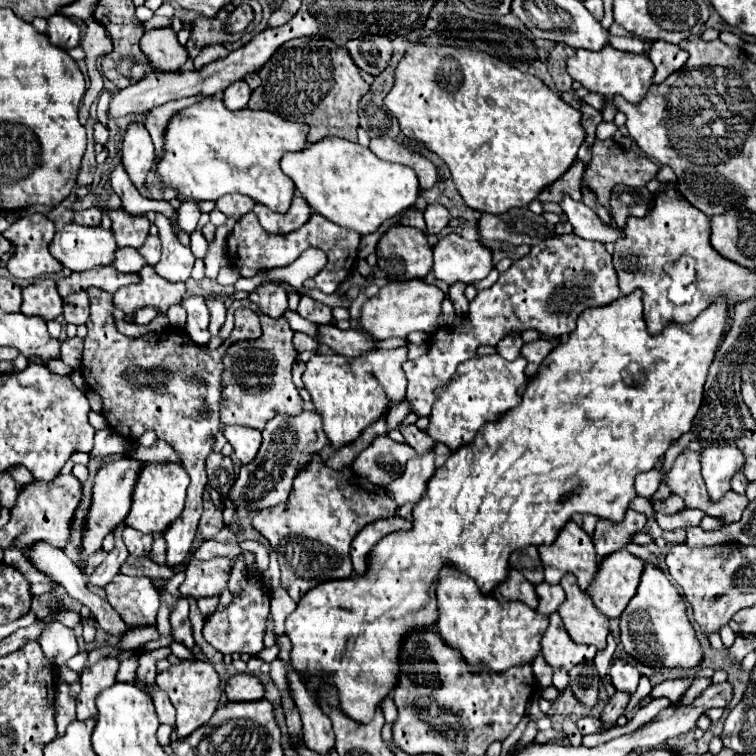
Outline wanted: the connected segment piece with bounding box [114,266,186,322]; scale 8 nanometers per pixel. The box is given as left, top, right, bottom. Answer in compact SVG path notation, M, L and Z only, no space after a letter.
M144 266L140 270L140 282L132 284L130 288L120 288L114 294L114 306L124 312L126 322L134 322L134 312L146 306L152 306L158 310L158 314L166 314L170 306L180 304L186 286L182 282L172 284L164 278L160 278L152 266Z

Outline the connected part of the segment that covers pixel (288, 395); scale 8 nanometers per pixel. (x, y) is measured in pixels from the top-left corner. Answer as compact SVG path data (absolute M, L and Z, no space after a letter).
M258 312L262 322L262 338L256 342L238 342L228 348L224 358L224 376L222 376L222 402L220 402L220 422L224 426L238 424L256 430L264 430L266 422L276 414L296 416L302 412L302 398L292 384L292 362L296 362L296 348L292 344L294 330L286 318L272 320Z

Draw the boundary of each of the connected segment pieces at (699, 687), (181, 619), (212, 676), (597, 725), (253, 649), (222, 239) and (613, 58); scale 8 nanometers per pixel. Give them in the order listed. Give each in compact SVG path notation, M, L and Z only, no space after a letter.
M696 678L694 682L692 682L692 686L688 688L688 692L684 694L684 698L678 702L678 706L684 706L684 704L690 704L702 690L706 690L708 686L712 684L712 680L710 678Z
M180 598L172 610L170 622L172 622L172 636L178 642L184 642L188 648L194 648L194 638L192 638L192 626L188 620L188 610L190 604L186 598Z
M182 660L180 664L172 664L168 670L160 672L156 676L156 684L164 692L168 692L170 702L176 708L174 730L176 730L178 738L186 738L196 728L204 726L212 718L214 710L218 708L218 702L222 700L222 688L220 688L218 672L214 670L214 666L210 662L204 662L204 660L196 660L196 662Z
M586 716L586 718L580 718L580 720L576 722L576 726L578 726L578 730L580 730L582 734L594 734L594 732L604 731L605 724L600 722L600 720L596 720L596 718Z
M246 576L242 580L242 592L232 596L230 606L224 608L222 612L214 612L212 616L206 618L202 636L210 646L214 646L222 654L238 652L238 654L256 656L264 648L262 640L266 634L268 612L270 612L270 590L266 588L266 584L260 582L260 578Z
M227 217L226 224L217 228L215 238L208 248L208 254L204 258L204 264L206 264L206 278L214 280L218 276L218 270L222 266L228 264L228 256L226 256L226 240L232 232L236 219Z
M608 46L600 52L576 50L576 54L568 60L568 74L572 76L572 80L580 82L586 90L596 92L604 98L604 108L602 108L602 120L604 122L612 122L614 114L618 112L618 108L612 104L614 96L622 96L628 102L638 104L642 100L644 92L648 92L648 88L654 84L654 80L652 80L654 64L650 62L650 58L646 54L638 56L638 54L616 50L612 46Z

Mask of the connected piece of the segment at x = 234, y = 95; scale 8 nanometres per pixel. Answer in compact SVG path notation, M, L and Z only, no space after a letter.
M240 80L240 82L236 82L236 84L232 84L230 88L224 90L222 100L224 100L226 108L230 108L230 110L242 110L242 108L246 108L246 104L250 100L250 94L252 94L250 86L244 80Z

